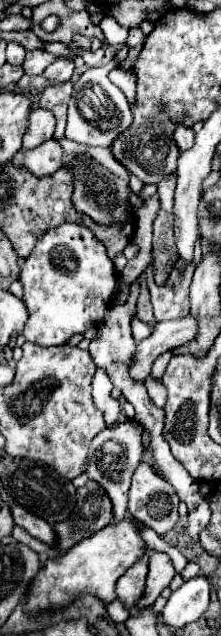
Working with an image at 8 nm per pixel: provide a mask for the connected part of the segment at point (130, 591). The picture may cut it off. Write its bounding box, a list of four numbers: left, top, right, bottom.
[116,554,152,616]

